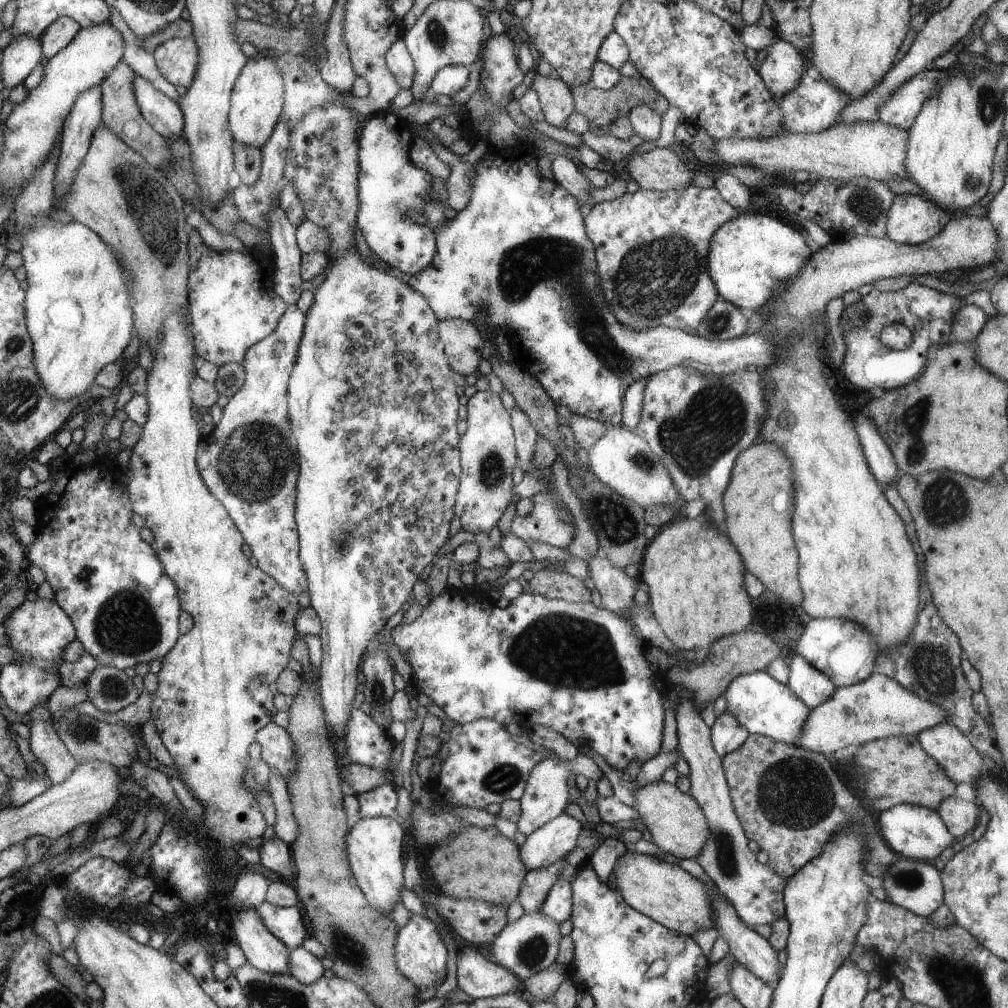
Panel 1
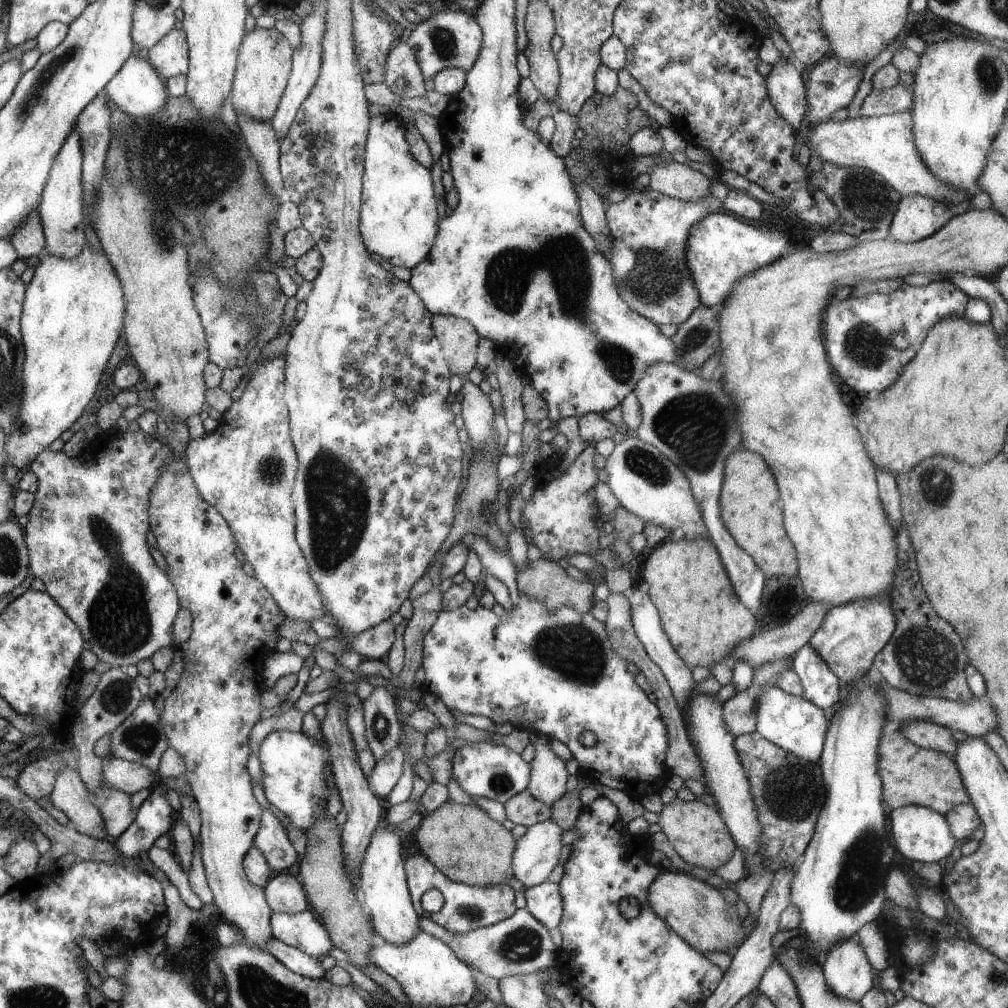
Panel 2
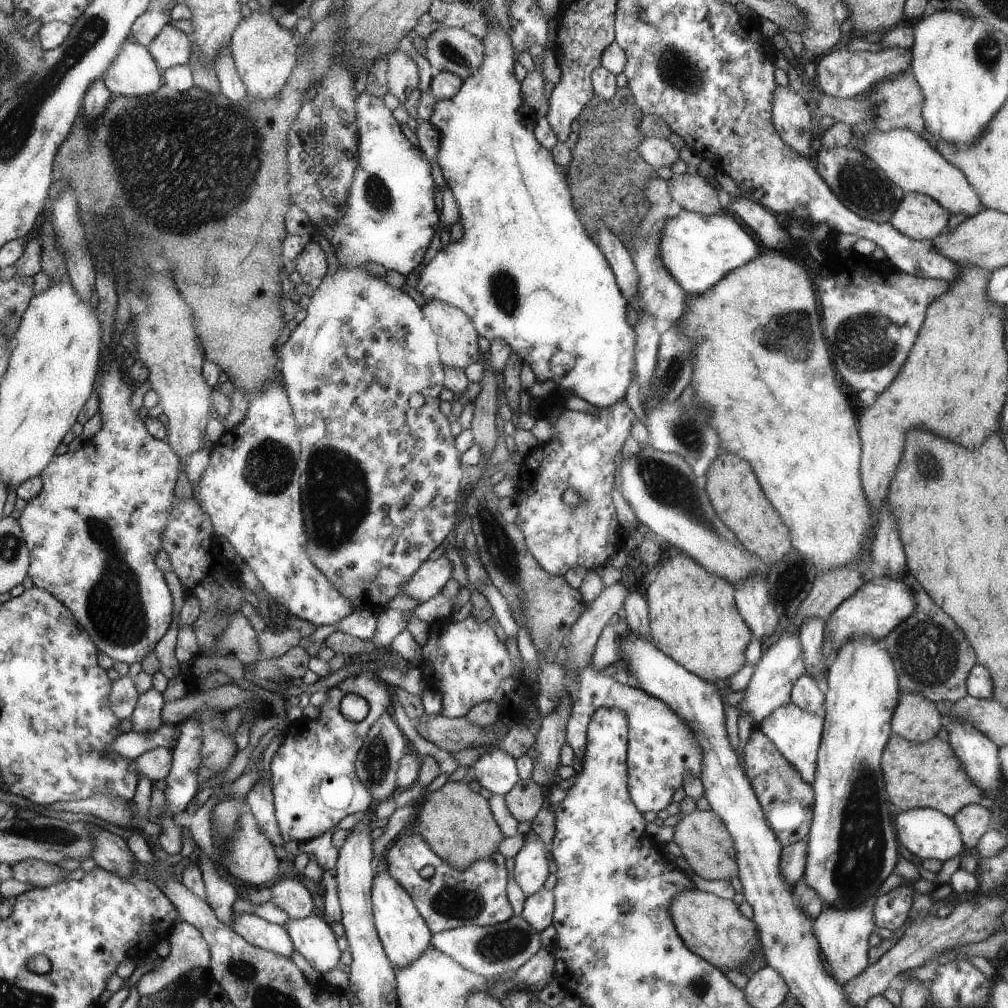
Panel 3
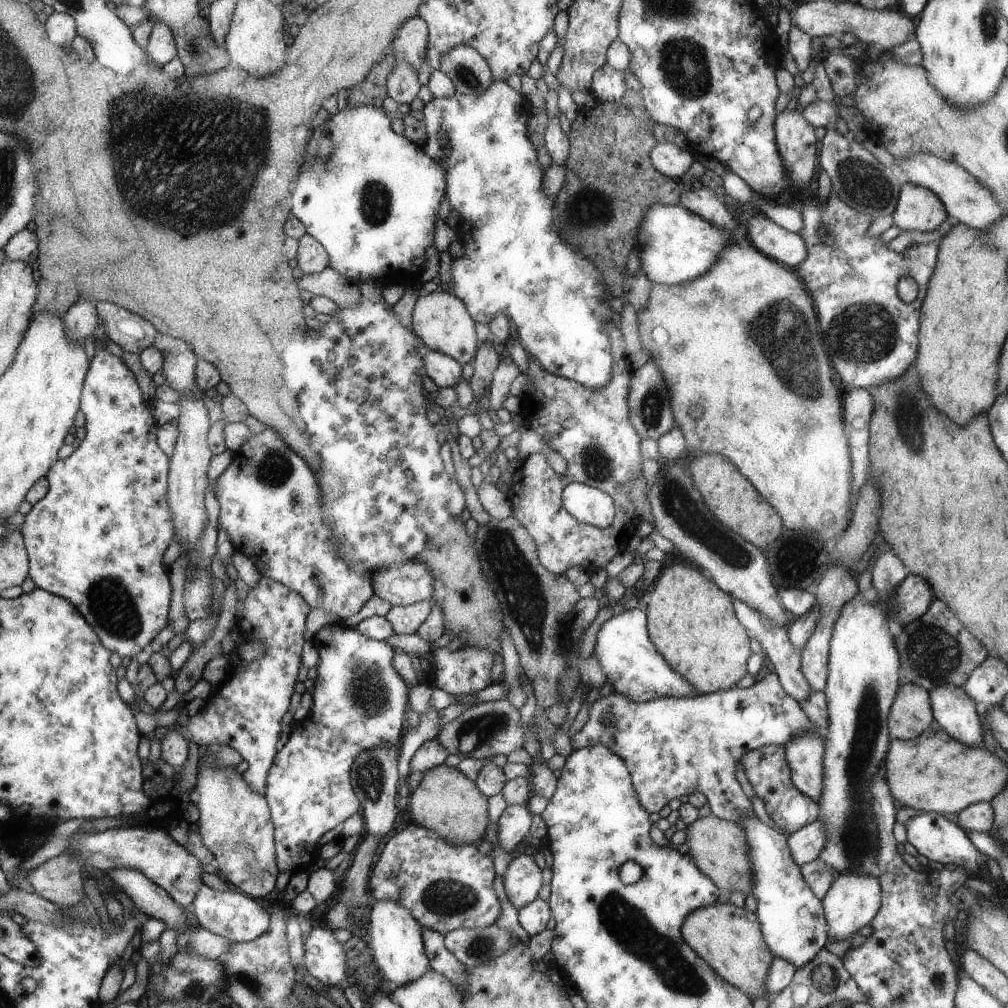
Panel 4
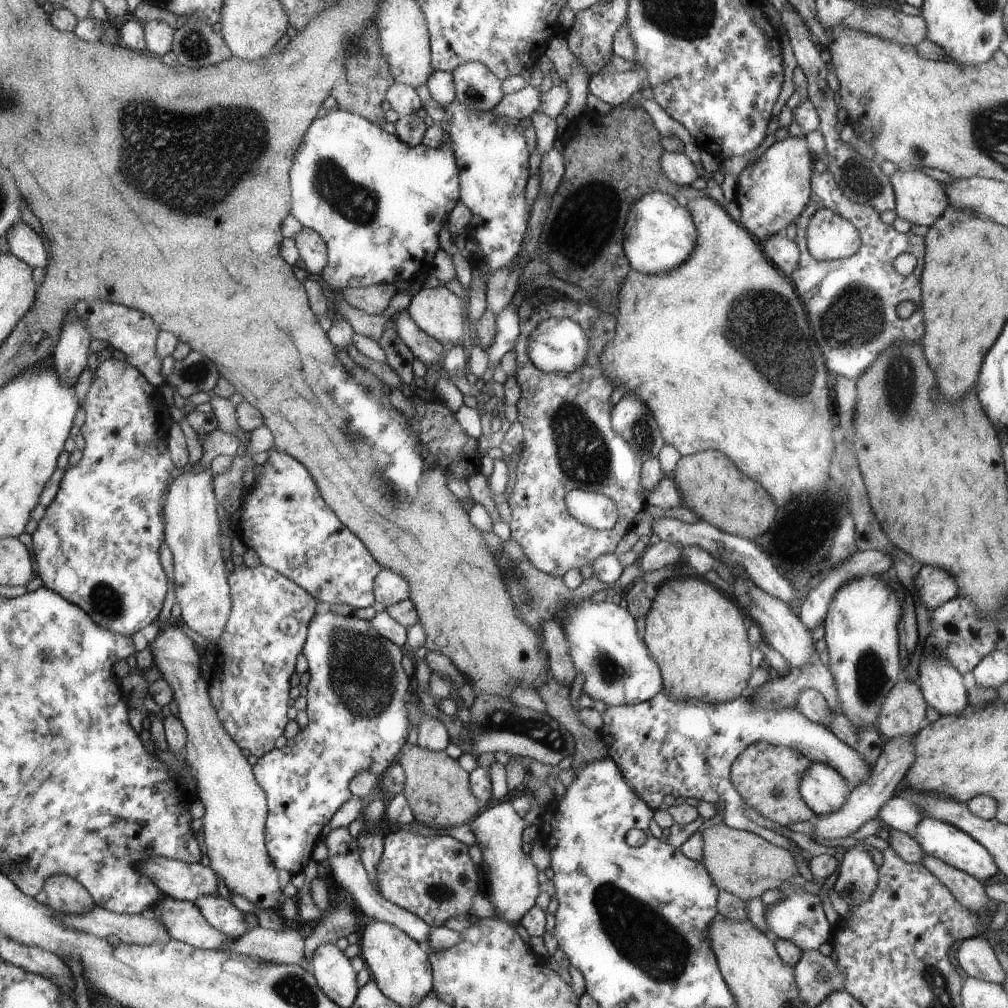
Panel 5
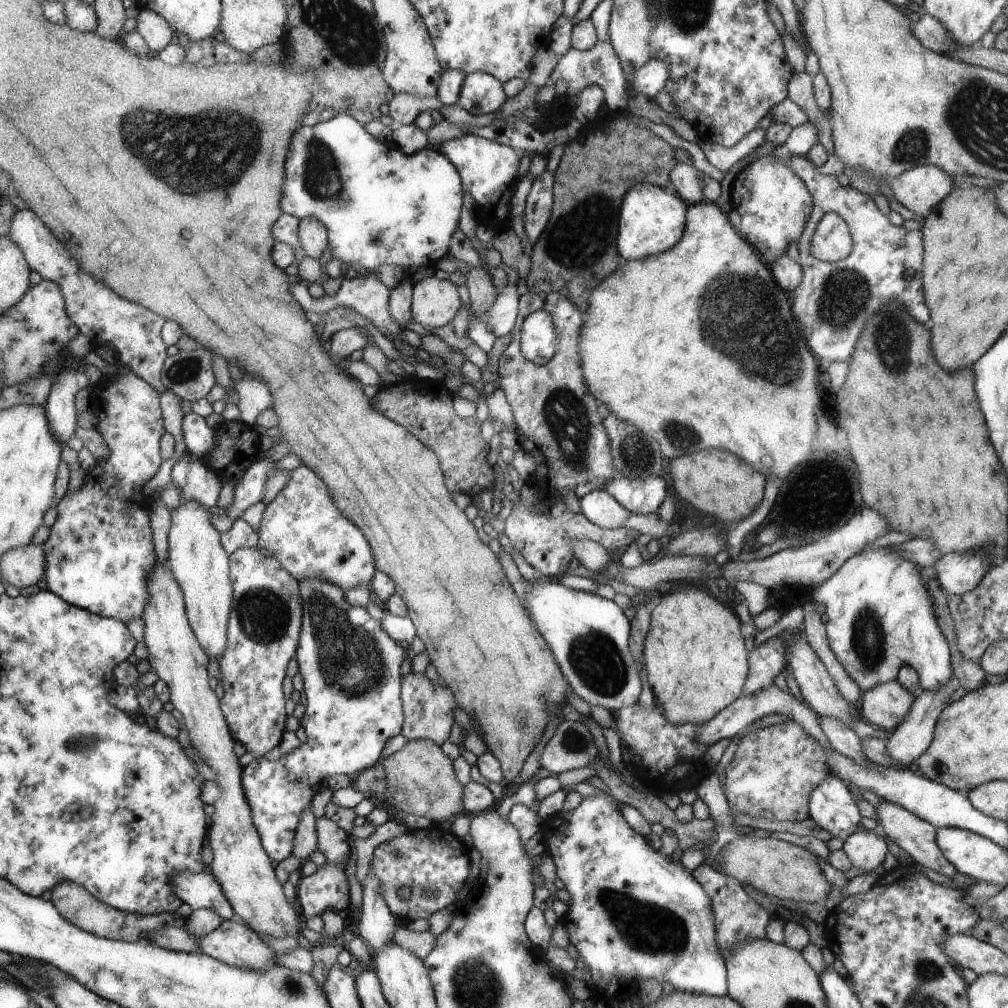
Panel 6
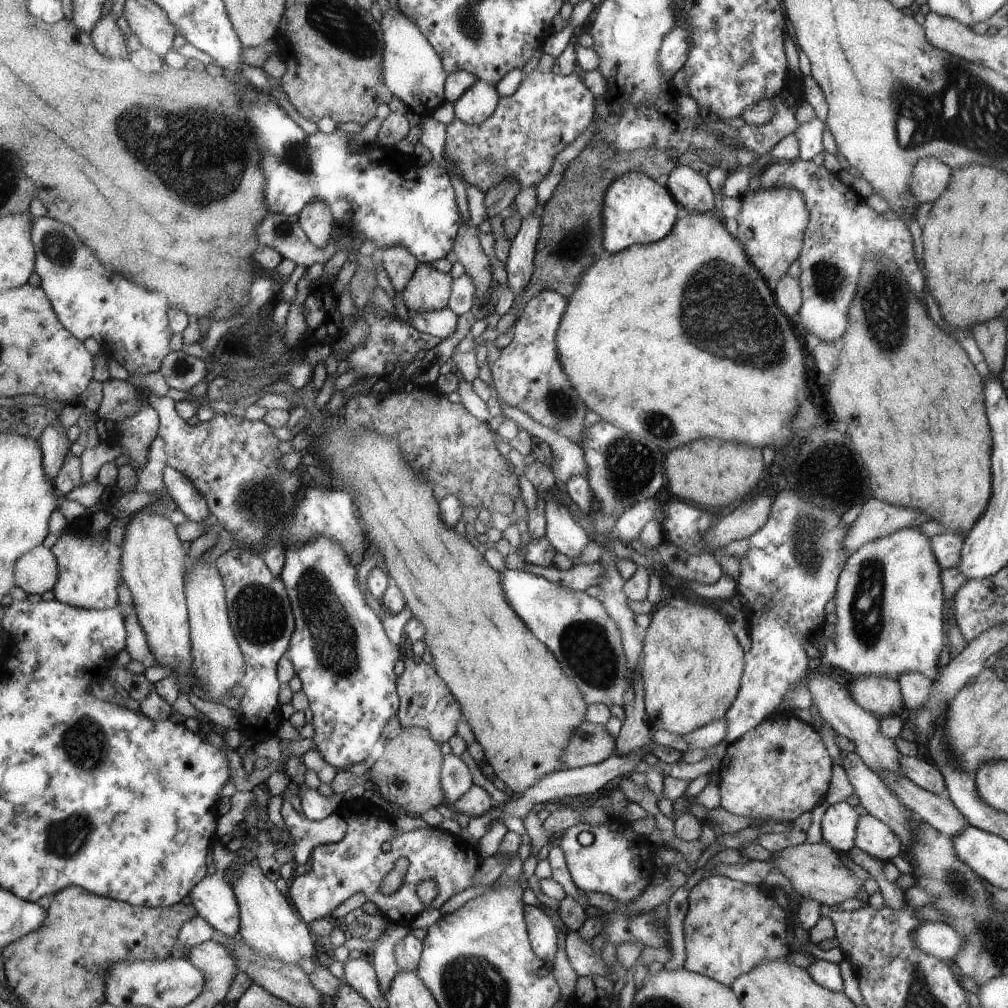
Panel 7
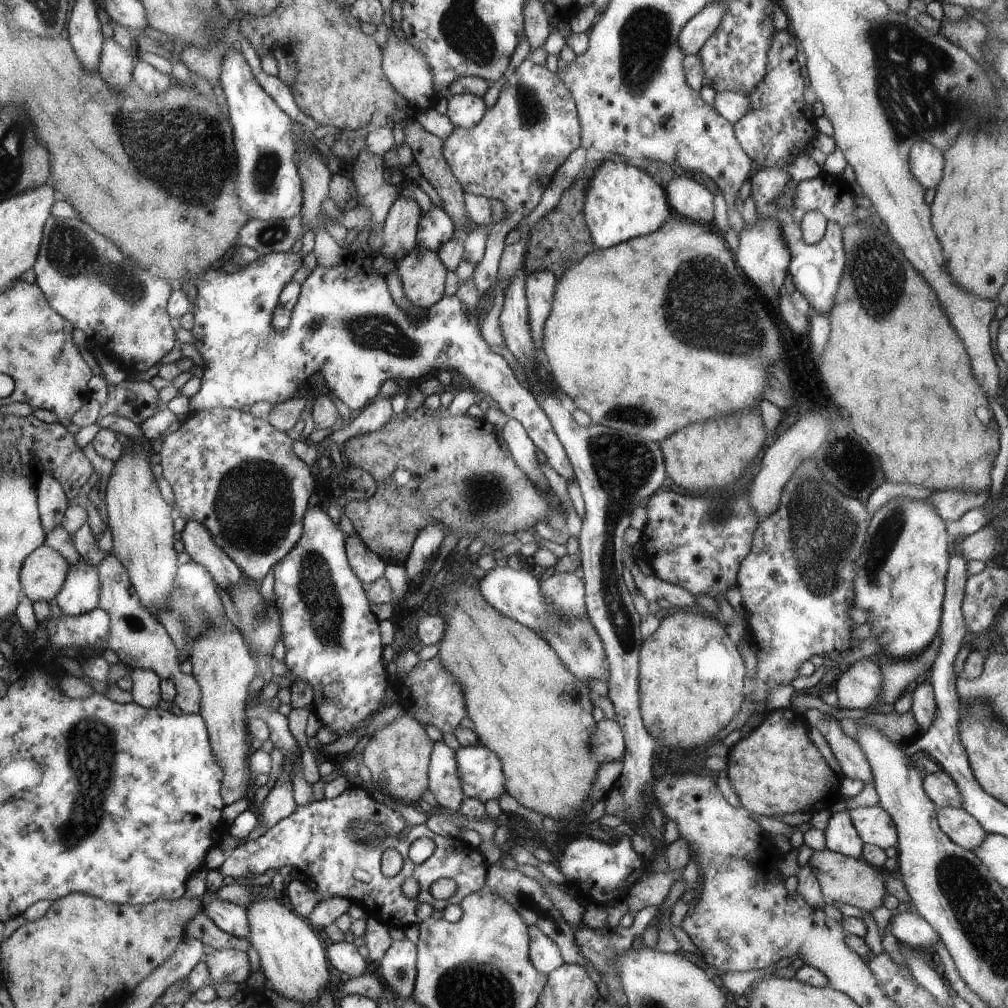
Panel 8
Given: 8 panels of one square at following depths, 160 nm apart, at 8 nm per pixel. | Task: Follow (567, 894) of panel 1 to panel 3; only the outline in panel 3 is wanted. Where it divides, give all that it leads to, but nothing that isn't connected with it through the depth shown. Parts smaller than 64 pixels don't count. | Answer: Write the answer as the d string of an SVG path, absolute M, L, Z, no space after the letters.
M544 889L527 897L521 914L532 927L534 927L537 931L542 932L542 930L548 928L550 924L553 924L554 912L554 891Z

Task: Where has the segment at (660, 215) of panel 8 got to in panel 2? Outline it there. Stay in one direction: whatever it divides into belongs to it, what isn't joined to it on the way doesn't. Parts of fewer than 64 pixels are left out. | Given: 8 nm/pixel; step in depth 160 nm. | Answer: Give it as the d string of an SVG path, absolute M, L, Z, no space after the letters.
M723 210L707 214L690 230L690 240L686 246L687 266L694 275L702 306L717 309L722 307L738 282L747 274L778 261L788 244L788 238L776 228L754 226Z

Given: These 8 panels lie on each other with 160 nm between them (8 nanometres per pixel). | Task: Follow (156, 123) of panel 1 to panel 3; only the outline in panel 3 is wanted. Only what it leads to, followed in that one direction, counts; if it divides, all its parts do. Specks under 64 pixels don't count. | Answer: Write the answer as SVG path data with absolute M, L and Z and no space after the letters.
M132 39L126 40L119 50L119 56L103 81L114 97L149 95L164 84L162 70L148 47Z

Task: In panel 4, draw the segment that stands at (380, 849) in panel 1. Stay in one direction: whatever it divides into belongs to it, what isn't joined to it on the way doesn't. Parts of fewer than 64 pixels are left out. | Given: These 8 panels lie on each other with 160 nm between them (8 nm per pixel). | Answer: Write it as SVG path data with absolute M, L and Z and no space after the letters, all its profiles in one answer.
M391 900L376 901L368 920L365 932L367 944L370 946L371 957L379 968L379 974L389 985L389 991L418 980L431 969L423 942L422 924L402 904Z

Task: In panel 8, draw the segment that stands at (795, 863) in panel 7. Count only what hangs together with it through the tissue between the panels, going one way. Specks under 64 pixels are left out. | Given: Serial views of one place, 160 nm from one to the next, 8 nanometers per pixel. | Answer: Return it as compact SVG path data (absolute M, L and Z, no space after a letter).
M827 848L814 851L808 863L813 866L826 902L850 904L864 912L873 912L874 908L883 906L884 896L888 893L883 881L886 877L884 869L877 869L862 858L847 857Z

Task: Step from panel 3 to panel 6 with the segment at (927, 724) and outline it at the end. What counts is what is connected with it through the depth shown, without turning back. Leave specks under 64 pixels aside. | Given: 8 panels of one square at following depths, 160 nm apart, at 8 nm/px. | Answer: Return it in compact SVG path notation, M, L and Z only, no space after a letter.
M896 679L864 691L859 710L864 721L874 728L892 732L908 714L916 700Z

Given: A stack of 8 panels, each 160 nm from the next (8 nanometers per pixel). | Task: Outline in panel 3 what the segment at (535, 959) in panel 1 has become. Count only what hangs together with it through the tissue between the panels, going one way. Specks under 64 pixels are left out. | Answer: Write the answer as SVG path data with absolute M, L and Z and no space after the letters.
M521 915L494 926L470 925L442 931L432 936L431 946L452 957L460 966L487 979L508 971L517 971L544 948L537 931Z

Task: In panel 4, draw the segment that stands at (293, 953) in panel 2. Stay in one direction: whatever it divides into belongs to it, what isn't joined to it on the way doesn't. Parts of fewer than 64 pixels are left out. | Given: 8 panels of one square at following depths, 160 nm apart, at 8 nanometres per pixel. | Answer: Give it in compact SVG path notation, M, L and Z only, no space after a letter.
M205 884L190 908L193 915L198 918L198 926L233 942L253 941L257 936L268 930L269 920L271 919L265 905L256 899L250 898L234 888L230 892L220 892Z

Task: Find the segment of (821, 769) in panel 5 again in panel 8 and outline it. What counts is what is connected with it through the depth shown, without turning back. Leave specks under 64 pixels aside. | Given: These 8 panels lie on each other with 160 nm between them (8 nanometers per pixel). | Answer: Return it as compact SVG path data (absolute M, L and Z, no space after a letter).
M847 811L831 813L829 824L824 832L828 850L855 859L861 858L865 844L854 828Z

